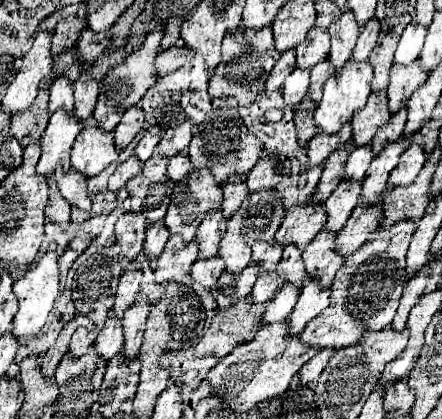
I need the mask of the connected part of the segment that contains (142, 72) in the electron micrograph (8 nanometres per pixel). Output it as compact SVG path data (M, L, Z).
M162 27L154 29L154 31L146 37L144 45L142 45L138 51L130 53L130 55L124 59L122 65L118 65L116 69L112 69L112 71L104 77L104 83L102 83L100 95L98 95L98 103L96 103L96 109L94 109L94 121L98 123L98 127L100 127L102 131L114 131L116 125L120 123L122 115L126 113L126 109L128 109L128 107L134 107L134 105L144 97L144 93L148 91L148 87L152 87L152 85L156 83L154 57L156 57L156 53L158 53L158 49L160 49L160 39L162 39L162 35L164 35Z

